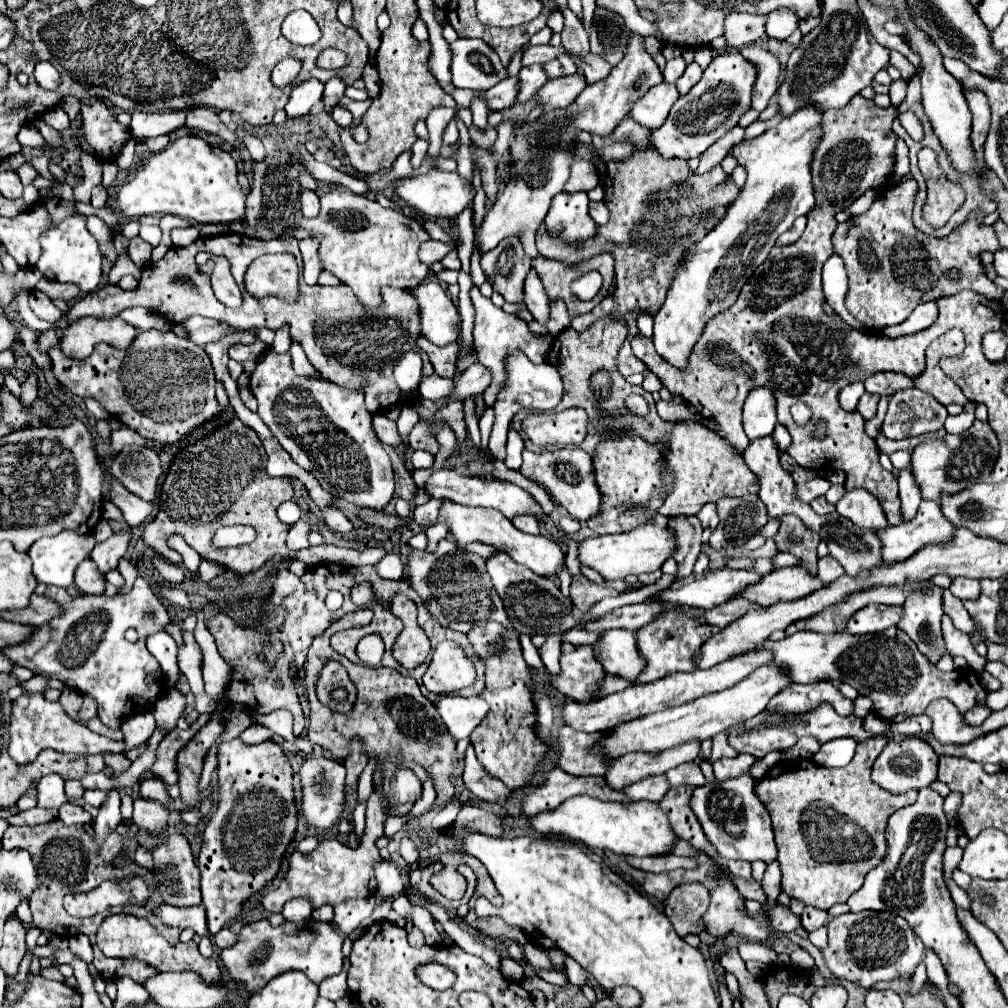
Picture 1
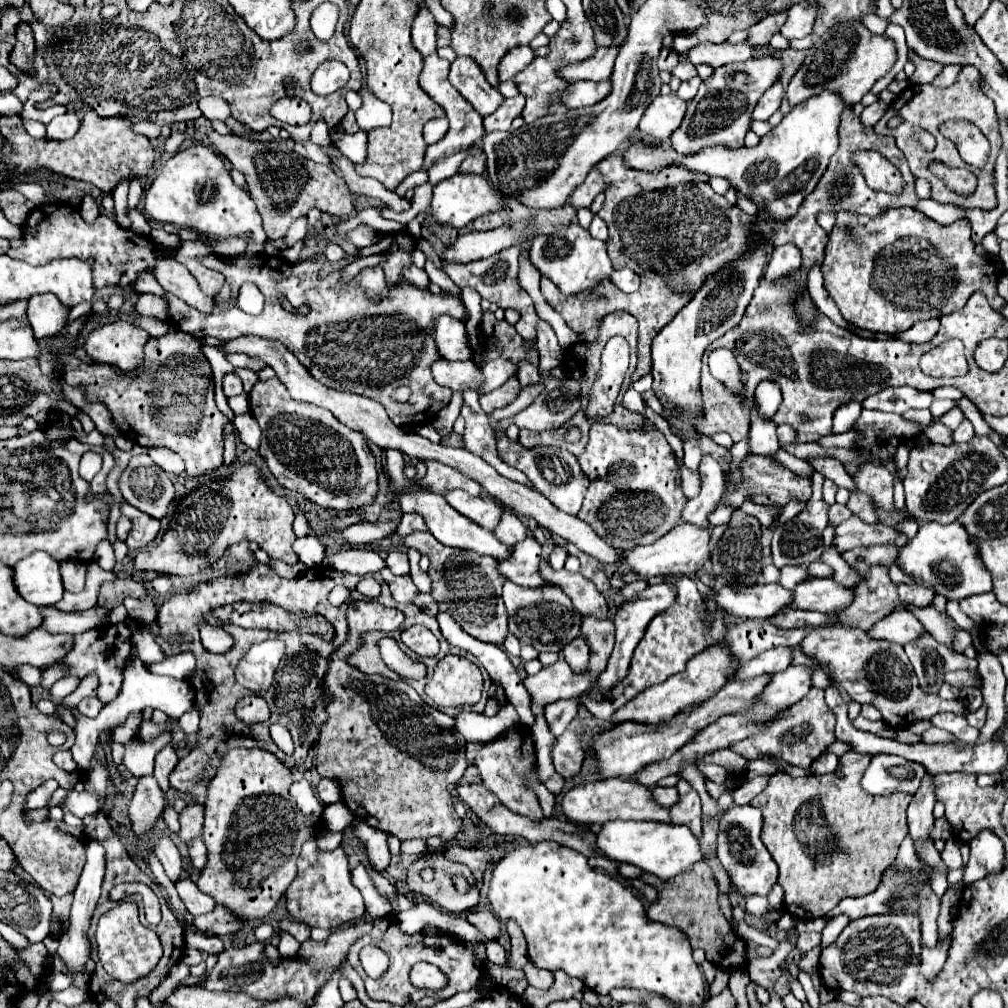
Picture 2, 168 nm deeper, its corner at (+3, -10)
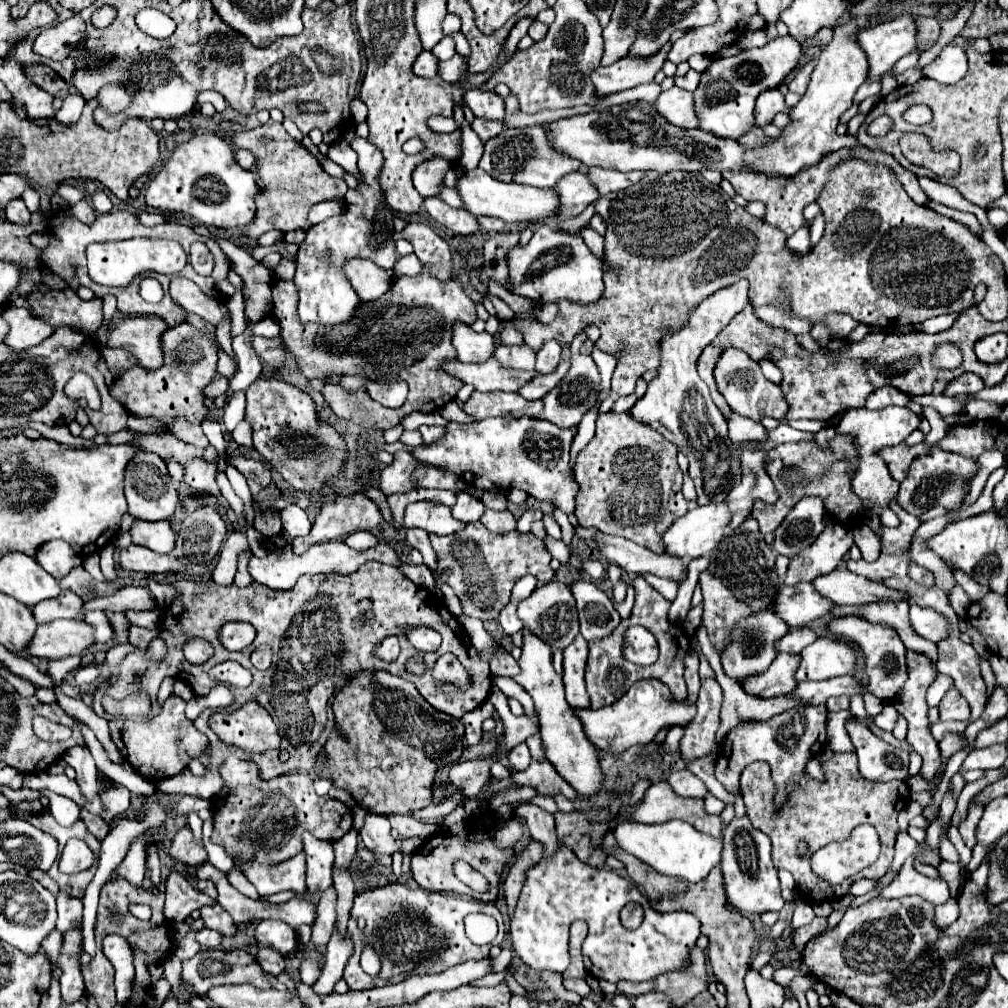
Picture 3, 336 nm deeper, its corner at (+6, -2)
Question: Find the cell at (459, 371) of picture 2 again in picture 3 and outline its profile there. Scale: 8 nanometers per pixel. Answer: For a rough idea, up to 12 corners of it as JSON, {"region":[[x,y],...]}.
{"region":[[445,362],[443,368],[479,392],[517,392],[535,370]]}

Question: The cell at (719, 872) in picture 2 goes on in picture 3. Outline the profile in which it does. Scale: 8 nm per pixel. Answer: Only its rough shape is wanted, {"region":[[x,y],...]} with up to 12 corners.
{"region":[[667,782],[653,784],[635,822],[659,824],[679,818],[721,836],[721,818],[703,800],[675,794]]}

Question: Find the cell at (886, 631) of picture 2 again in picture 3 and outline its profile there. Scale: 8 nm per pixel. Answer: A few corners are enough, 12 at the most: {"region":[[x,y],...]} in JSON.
{"region":[[913,604],[915,632],[931,642],[949,636],[949,618]]}

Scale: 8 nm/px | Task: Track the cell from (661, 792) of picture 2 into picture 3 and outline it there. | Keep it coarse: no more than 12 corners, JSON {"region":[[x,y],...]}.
{"region":[[689,770],[667,780],[679,796],[705,798],[707,786]]}

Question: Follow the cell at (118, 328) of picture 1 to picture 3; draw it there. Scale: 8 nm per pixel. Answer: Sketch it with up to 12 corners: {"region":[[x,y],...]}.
{"region":[[155,316],[123,318],[109,348],[125,348],[147,370],[163,366],[161,336],[167,322]]}

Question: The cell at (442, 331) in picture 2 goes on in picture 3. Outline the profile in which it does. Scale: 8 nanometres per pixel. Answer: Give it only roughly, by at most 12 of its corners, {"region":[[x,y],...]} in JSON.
{"region":[[455,324],[459,362],[487,362],[497,340]]}

